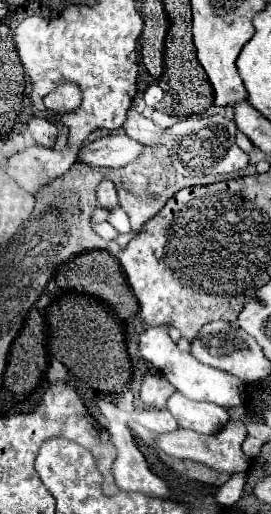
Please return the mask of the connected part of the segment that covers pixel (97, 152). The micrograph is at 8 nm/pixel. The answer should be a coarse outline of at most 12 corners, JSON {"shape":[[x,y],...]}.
{"shape":[[108,134],[86,146],[78,160],[96,168],[134,162],[144,144]]}

